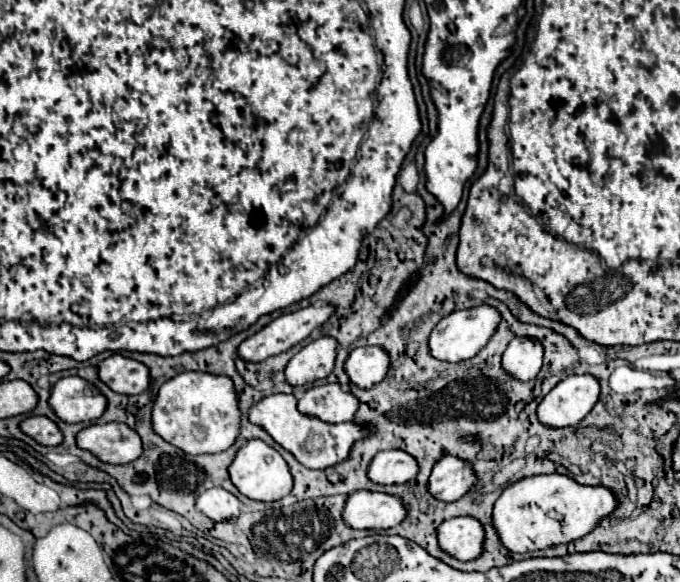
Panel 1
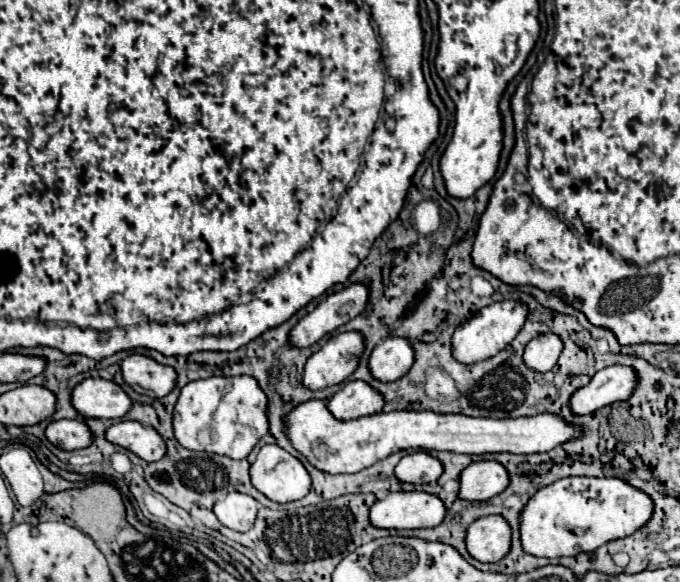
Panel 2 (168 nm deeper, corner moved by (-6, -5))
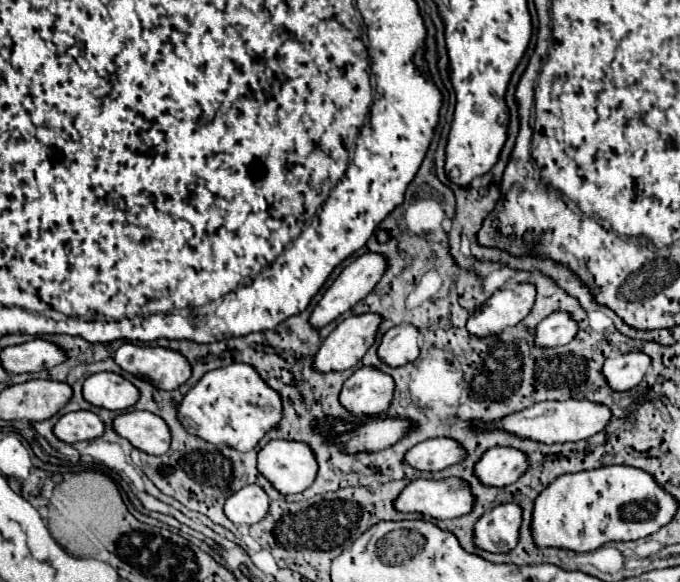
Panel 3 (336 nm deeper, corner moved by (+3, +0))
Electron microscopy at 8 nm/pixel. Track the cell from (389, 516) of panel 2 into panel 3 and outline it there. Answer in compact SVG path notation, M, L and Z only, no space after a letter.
M415 479L395 501L403 513L421 513L427 519L453 519L467 515L475 505L475 495L463 479Z

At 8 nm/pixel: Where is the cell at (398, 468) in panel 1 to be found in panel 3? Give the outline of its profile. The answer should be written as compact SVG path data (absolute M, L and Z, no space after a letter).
M435 437L423 441L407 451L405 461L419 471L441 471L467 457L467 449L449 437Z

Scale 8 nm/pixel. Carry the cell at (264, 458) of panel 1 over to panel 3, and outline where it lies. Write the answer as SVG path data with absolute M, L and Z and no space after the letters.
M277 439L259 451L259 471L283 493L301 493L315 481L319 465L307 443Z

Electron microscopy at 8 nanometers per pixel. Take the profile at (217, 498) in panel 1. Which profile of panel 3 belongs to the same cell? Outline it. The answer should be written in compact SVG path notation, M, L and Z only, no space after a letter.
M247 485L225 501L225 515L237 525L253 525L265 519L269 497L259 485Z

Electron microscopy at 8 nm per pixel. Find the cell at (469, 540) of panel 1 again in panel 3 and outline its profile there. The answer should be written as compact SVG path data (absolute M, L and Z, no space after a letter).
M505 503L485 513L475 523L477 547L491 553L507 553L515 549L519 541L519 527L523 521L523 509L517 503Z

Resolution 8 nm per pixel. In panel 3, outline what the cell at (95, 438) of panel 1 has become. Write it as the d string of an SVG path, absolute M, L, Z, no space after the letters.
M151 411L121 413L115 417L113 427L133 447L137 447L149 455L163 455L169 451L171 431L169 431L167 423Z

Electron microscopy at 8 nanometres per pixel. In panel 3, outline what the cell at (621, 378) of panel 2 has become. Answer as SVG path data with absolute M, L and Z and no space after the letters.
M643 351L617 355L615 359L607 359L603 365L603 375L615 391L629 391L641 383L651 365L651 357Z

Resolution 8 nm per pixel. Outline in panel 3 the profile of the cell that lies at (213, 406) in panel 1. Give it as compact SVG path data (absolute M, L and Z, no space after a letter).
M233 363L205 373L179 405L179 421L189 433L209 443L229 445L237 451L255 449L281 417L281 395L261 379L255 367L247 363Z

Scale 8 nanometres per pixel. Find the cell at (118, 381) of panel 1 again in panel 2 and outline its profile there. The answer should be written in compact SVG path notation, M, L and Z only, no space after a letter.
M130 354L120 368L124 382L142 396L164 398L176 382L176 372L170 366L162 366L142 354Z

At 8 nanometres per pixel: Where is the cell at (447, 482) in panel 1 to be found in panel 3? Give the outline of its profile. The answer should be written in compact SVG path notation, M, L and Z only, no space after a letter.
M493 447L475 465L475 475L493 487L515 483L527 471L527 455L515 447Z

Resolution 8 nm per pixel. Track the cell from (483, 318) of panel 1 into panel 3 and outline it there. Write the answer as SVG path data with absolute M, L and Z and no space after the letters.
M515 283L505 289L497 289L467 321L467 331L477 337L489 337L505 327L517 325L533 309L535 293L533 283Z

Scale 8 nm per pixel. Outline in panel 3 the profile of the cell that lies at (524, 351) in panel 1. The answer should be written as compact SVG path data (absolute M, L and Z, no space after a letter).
M555 311L537 325L535 343L539 347L567 345L575 337L575 331L579 331L575 319L571 319L567 311Z

